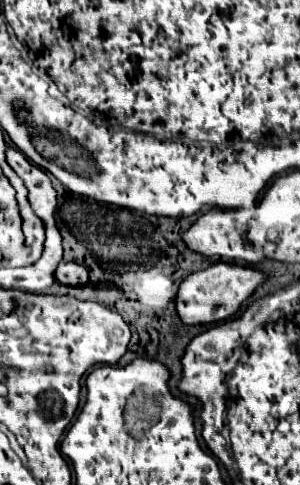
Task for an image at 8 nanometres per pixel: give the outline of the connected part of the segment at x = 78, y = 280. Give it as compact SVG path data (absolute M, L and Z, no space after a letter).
M60 263L60 269L56 269L56 279L68 285L84 285L90 281L88 267L80 263Z

